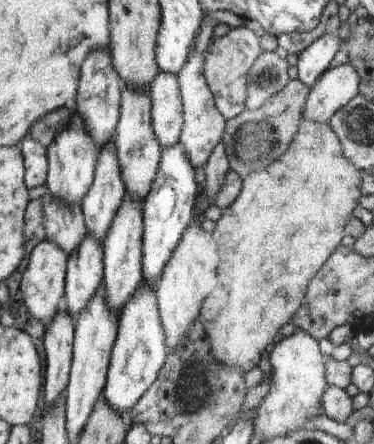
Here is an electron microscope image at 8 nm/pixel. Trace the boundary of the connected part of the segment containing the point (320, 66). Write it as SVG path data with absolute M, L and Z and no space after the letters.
M336 32L325 33L298 55L298 79L311 90L315 81L329 68L343 41Z

